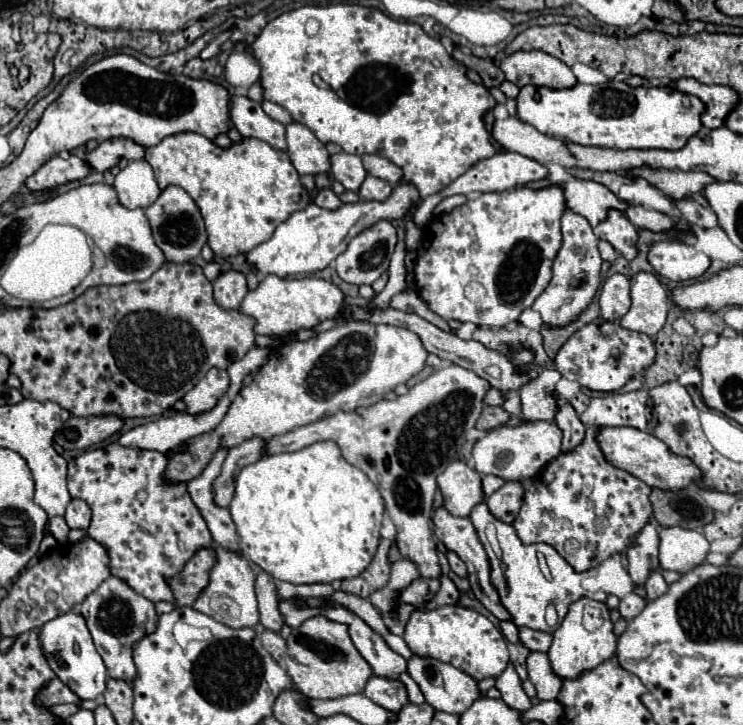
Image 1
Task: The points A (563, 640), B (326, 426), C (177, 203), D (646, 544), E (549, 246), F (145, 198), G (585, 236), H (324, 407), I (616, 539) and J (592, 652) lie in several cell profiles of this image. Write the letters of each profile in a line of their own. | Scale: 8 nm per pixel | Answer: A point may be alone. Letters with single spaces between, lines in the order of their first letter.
A J
B
C
D
E
F
G
H
I

